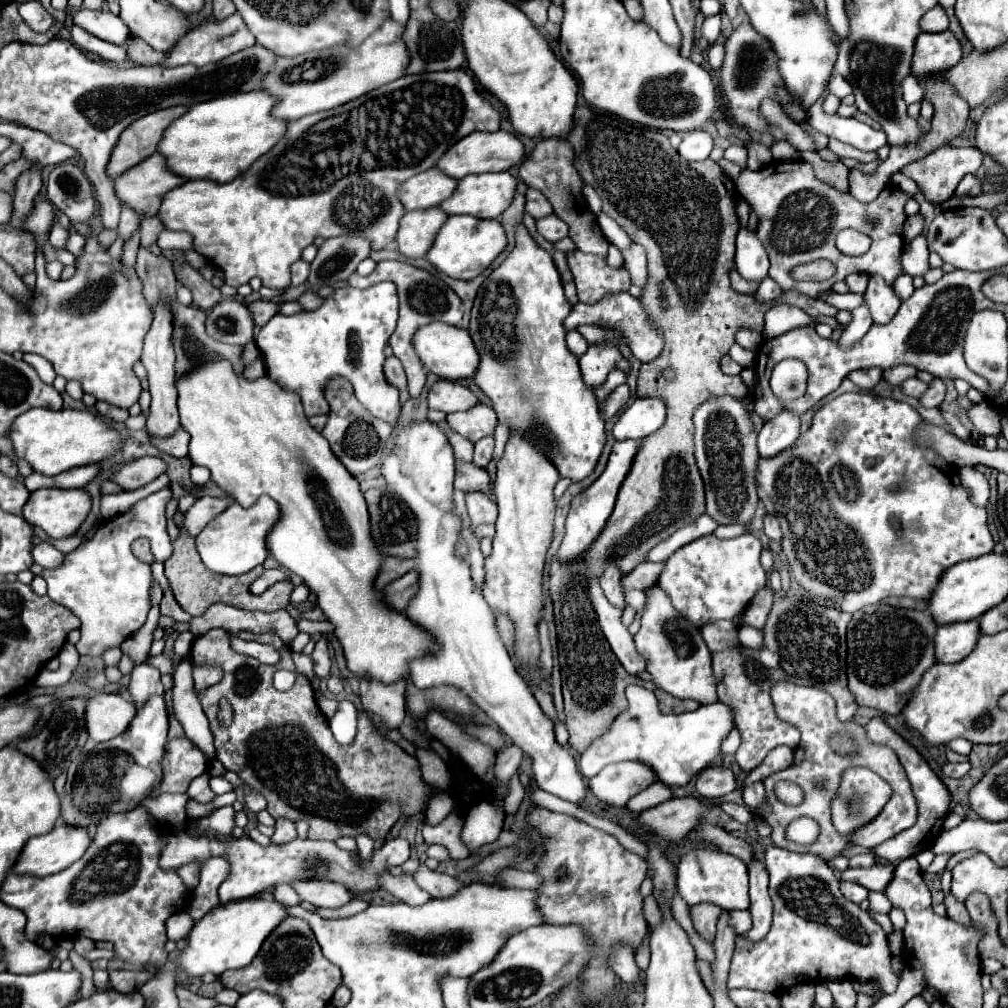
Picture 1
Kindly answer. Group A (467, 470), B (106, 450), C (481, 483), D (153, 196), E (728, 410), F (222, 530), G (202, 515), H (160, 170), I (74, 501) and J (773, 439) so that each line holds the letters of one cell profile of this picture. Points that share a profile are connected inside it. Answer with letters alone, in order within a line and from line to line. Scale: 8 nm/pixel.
A C
B
D H
E
F
G
I
J

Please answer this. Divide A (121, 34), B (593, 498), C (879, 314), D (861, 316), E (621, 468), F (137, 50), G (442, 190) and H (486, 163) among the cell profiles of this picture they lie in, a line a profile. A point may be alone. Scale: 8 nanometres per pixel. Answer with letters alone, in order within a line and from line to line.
A
B E
C
D
F
G
H

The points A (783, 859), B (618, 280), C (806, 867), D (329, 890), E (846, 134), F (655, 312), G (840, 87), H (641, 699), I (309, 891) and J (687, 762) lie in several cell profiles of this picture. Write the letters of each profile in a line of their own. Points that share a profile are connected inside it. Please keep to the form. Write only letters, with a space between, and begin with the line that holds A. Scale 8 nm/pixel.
A C
B
D I
E
F
G
H J

